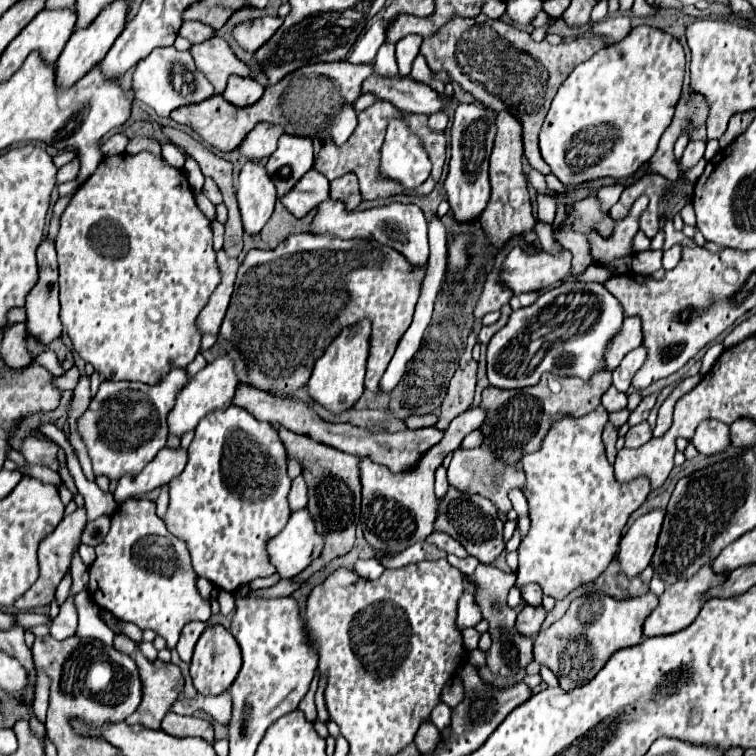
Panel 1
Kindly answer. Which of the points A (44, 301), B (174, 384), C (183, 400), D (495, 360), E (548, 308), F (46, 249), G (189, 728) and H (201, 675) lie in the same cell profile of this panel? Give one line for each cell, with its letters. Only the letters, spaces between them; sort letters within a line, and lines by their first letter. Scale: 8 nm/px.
A F
B
C
D E
G
H

